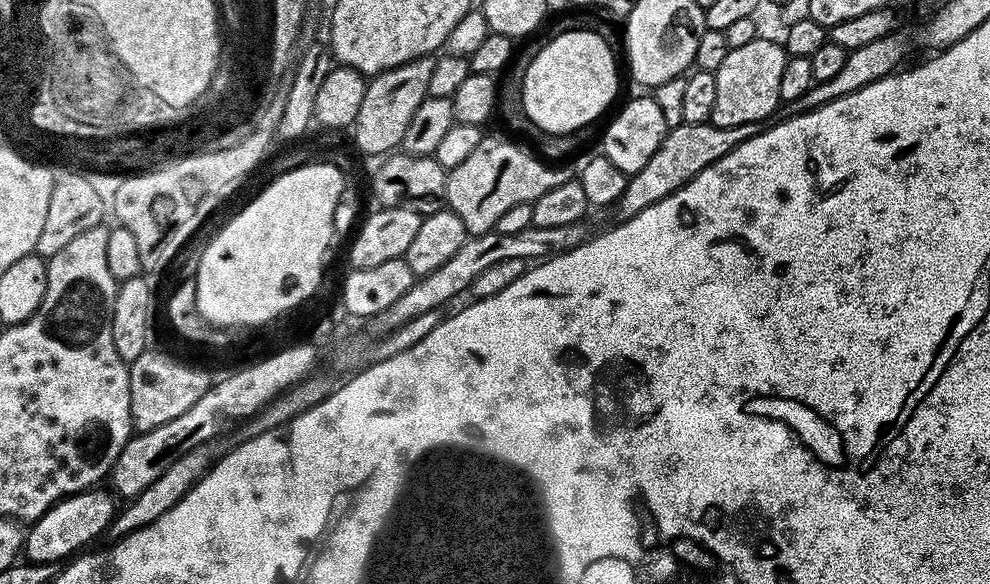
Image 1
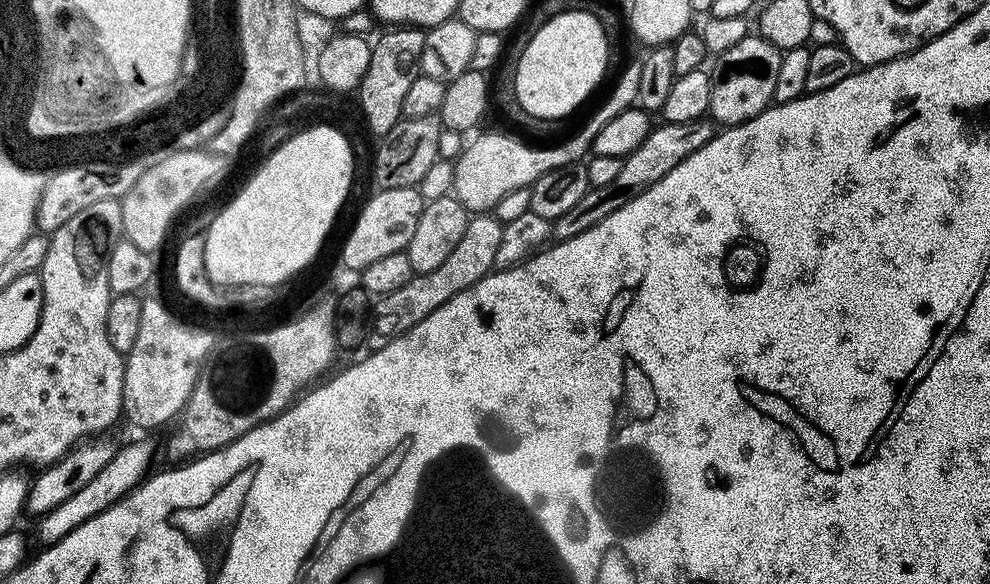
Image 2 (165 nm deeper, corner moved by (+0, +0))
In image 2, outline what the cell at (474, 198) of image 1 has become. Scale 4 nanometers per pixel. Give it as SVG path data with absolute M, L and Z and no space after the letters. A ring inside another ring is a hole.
M634 62L634 64L630 65L628 69L625 70L624 73L620 76L620 81L617 82L616 85L612 88L612 93L609 94L608 97L605 98L604 101L601 102L600 108L596 108L592 113L589 114L588 117L584 120L584 125L581 126L580 129L577 130L576 133L573 134L569 140L561 139L559 142L561 144L556 144L553 148L535 148L532 144L527 144L524 140L519 140L516 136L507 136L504 132L484 132L480 137L477 138L476 141L469 143L467 147L465 147L464 151L460 153L459 156L456 157L454 163L456 165L456 173L454 174L454 182L452 183L452 187L454 189L454 195L457 200L460 200L464 203L464 207L468 209L469 213L472 214L488 214L495 209L496 204L498 202L502 202L502 198L506 198L506 194L510 194L514 190L522 190L523 188L531 188L532 183L538 178L542 178L542 174L546 174L550 170L554 170L558 166L566 166L567 164L575 164L577 162L583 161L585 157L589 155L592 143L594 142L594 138L598 138L598 130L602 130L602 126L606 126L606 122L610 122L610 118L618 118L618 114L622 114L625 112L627 108L633 107L637 103L638 100L638 82L640 81L640 64Z

